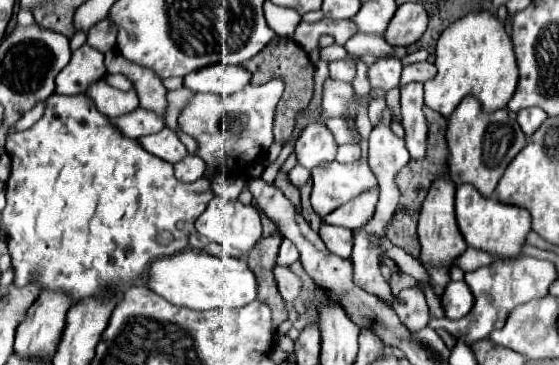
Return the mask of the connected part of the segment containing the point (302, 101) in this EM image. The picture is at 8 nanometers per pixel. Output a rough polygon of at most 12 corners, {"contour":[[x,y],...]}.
{"contour":[[274,36],[242,66],[252,84],[280,78],[274,140],[290,140],[314,94],[314,64],[292,38]]}

